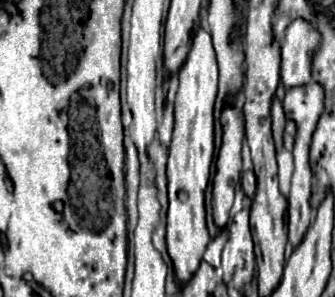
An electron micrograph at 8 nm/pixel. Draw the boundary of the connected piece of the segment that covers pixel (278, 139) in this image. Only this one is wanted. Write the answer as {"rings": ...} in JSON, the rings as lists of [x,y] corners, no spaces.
{"rings":[[[274,98],[274,102],[272,102],[272,134],[274,134],[276,152],[280,152],[284,148],[282,146],[284,124],[286,124],[286,116],[284,116],[284,110],[282,110],[282,102],[278,98]]]}

